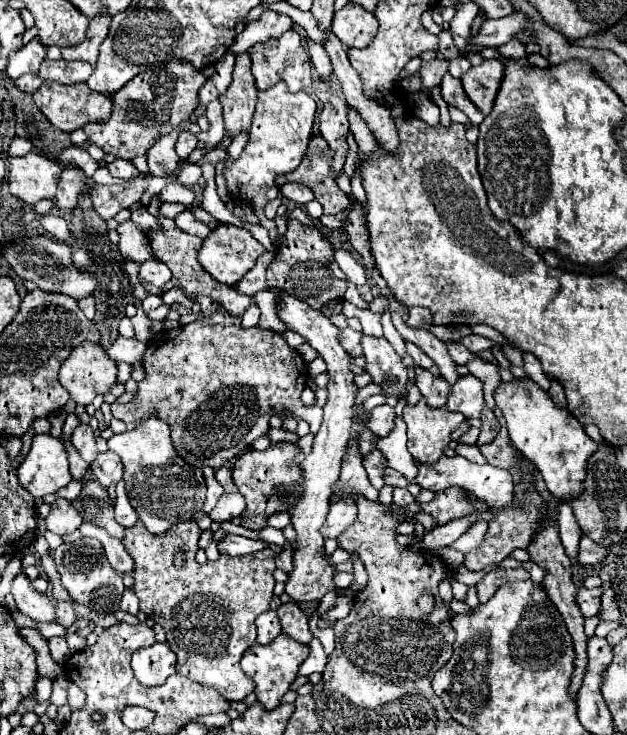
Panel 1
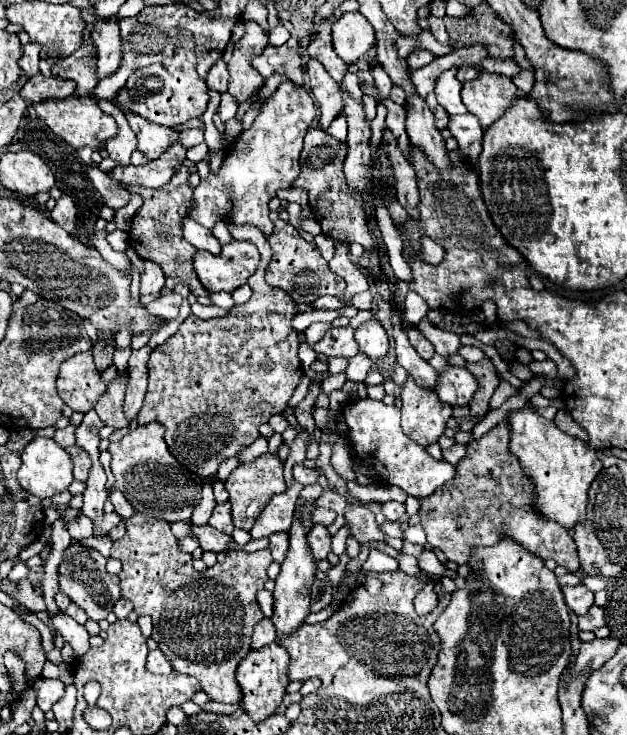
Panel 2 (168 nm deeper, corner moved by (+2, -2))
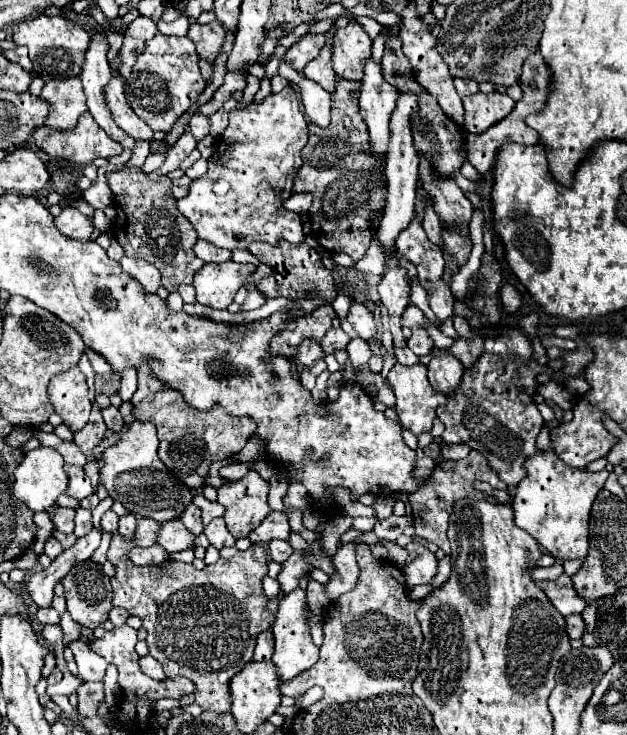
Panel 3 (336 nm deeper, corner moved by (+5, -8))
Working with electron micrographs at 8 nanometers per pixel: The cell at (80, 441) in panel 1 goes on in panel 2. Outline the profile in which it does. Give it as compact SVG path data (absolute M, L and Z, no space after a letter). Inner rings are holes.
M72 446L72 448L66 448L72 462L74 462L74 478L80 480L80 482L86 482L88 478L88 470L90 470L90 456L78 448L78 446Z

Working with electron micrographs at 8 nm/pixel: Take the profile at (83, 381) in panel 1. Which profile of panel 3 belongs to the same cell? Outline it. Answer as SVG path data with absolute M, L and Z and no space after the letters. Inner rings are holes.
M73 366L51 378L49 398L55 412L63 418L63 424L67 424L73 432L81 430L89 420L89 388L85 382L85 374L79 370L79 366Z

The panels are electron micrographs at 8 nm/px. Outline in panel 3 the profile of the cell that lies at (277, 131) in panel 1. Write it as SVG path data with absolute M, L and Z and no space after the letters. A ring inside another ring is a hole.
M291 86L267 96L261 104L231 110L229 126L219 140L217 152L209 158L207 174L193 180L189 194L177 200L179 212L193 224L199 238L227 250L245 250L255 240L273 246L281 238L291 244L303 242L300 215L285 210L281 202L291 196L305 144L307 120Z

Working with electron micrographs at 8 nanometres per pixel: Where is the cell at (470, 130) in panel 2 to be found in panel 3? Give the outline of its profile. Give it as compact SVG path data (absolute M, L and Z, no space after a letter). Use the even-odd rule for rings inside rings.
M475 208L473 218L469 222L469 232L471 232L473 244L483 244L483 226L485 226L485 216L479 208Z

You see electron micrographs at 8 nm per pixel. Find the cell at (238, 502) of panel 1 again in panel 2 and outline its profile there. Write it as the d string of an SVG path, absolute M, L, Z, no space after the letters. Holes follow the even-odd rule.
M218 504L210 516L210 526L214 526L216 530L232 536L232 530L234 530L234 524L232 524L232 518L230 518L230 504Z

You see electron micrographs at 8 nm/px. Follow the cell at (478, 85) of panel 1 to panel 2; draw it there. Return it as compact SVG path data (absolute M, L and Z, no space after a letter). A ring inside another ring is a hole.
M484 72L476 80L464 84L462 100L468 112L480 120L482 130L488 130L506 108L518 100L518 88L508 76Z

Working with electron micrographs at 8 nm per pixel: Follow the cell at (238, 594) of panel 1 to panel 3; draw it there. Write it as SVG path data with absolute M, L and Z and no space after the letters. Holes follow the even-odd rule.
M115 532L111 536L111 546L109 546L109 552L107 552L107 560L113 562L117 566L117 574L111 578L111 586L113 586L113 606L121 606L125 608L129 614L135 614L143 620L143 626L147 630L147 646L149 646L149 654L153 658L157 658L165 670L165 676L167 678L173 678L173 676L185 676L189 678L197 690L195 690L195 702L205 708L205 710L211 710L211 712L229 712L231 710L231 692L229 692L229 682L231 678L253 658L253 648L255 648L255 638L259 632L271 628L271 622L273 622L273 614L267 612L267 596L263 592L263 578L267 574L267 552L265 552L265 546L259 546L259 544L251 544L249 550L245 552L237 552L231 560L223 560L219 558L215 564L211 566L205 566L203 570L197 570L193 564L183 564L183 562L175 562L175 560L167 560L163 564L149 564L149 566L137 566L129 560L129 550L133 550L137 544L135 544L135 538L125 538L121 536L119 532Z

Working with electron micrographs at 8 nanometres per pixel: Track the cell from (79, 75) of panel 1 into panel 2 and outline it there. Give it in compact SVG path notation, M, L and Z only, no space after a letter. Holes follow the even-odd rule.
M36 74L28 78L28 82L22 86L20 96L28 104L44 102L44 100L64 100L74 94L74 82L72 80L60 80L60 78L46 78L42 74Z

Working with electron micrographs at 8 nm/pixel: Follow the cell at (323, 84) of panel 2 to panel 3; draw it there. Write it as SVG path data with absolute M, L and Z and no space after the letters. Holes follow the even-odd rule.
M329 34L329 42L321 50L321 54L303 68L303 74L305 74L305 78L309 78L309 80L317 82L321 88L325 88L329 94L335 92L335 74L333 74L333 66L331 66L331 34Z

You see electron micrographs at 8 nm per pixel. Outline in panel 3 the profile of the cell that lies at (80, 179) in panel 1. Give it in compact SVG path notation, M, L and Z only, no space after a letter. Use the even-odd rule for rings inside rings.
M63 208L61 214L55 218L55 226L61 234L73 240L81 240L81 242L91 240L91 232L95 230L93 220L81 214L77 208Z

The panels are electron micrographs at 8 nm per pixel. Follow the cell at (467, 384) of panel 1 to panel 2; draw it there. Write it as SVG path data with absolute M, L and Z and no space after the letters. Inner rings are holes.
M448 366L440 372L440 380L436 382L438 398L450 406L466 406L476 394L476 378L470 376L466 368Z

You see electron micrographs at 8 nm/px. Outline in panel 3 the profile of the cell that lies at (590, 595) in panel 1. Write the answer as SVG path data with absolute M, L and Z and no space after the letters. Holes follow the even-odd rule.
M561 574L557 580L549 580L549 582L539 582L541 590L545 590L547 598L553 602L553 606L563 614L581 614L583 608L587 606L585 600L581 600L581 596L577 594L577 590L573 588L573 582L567 574Z

